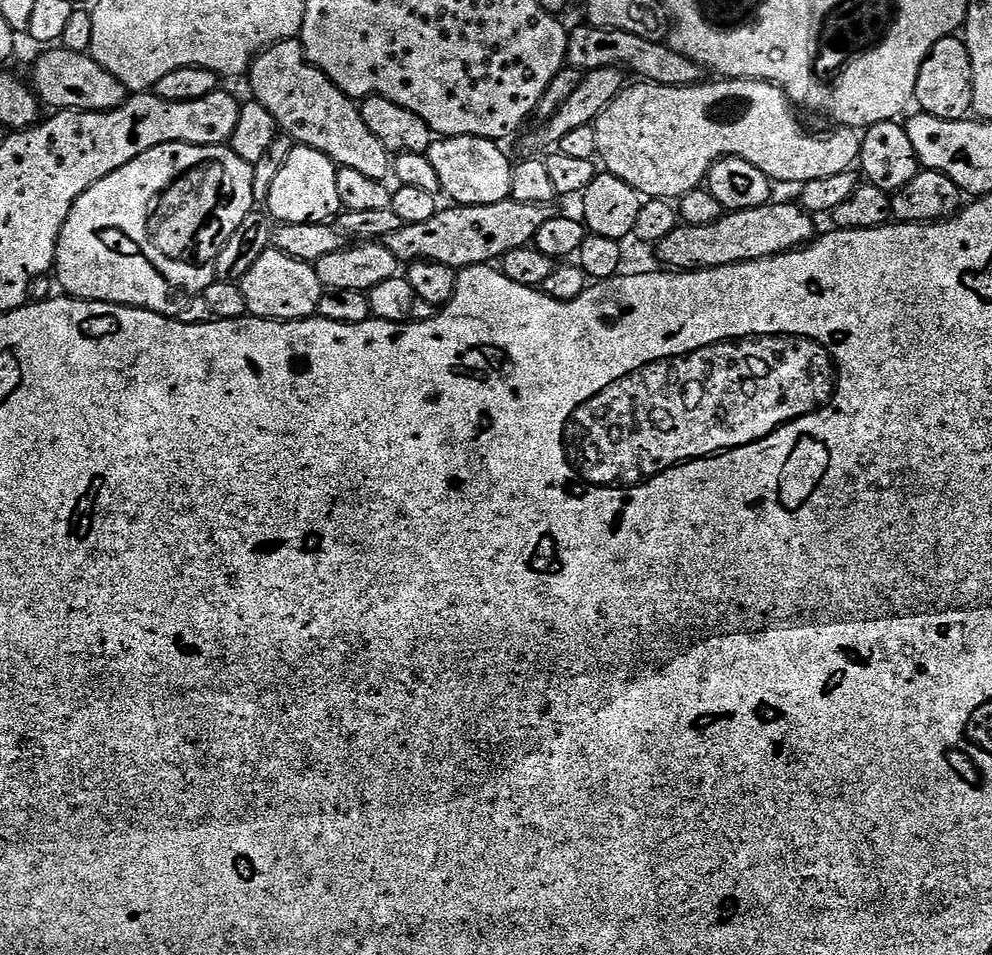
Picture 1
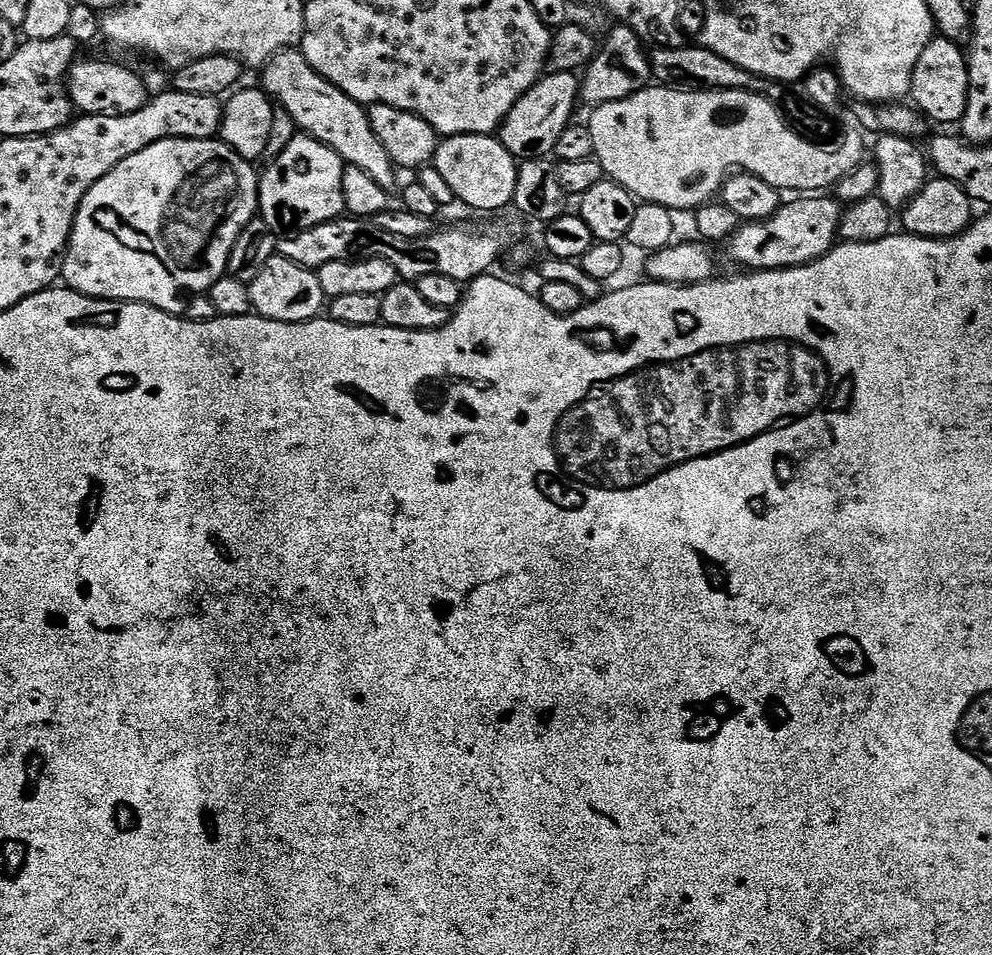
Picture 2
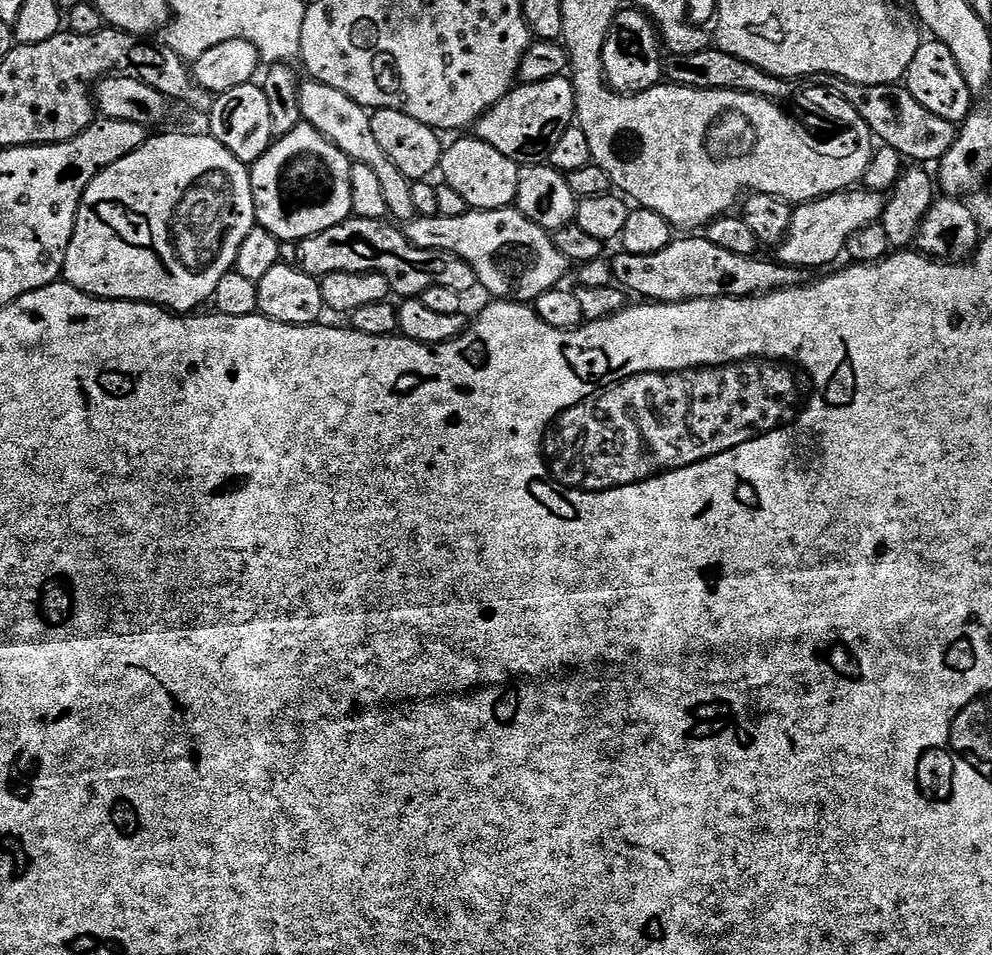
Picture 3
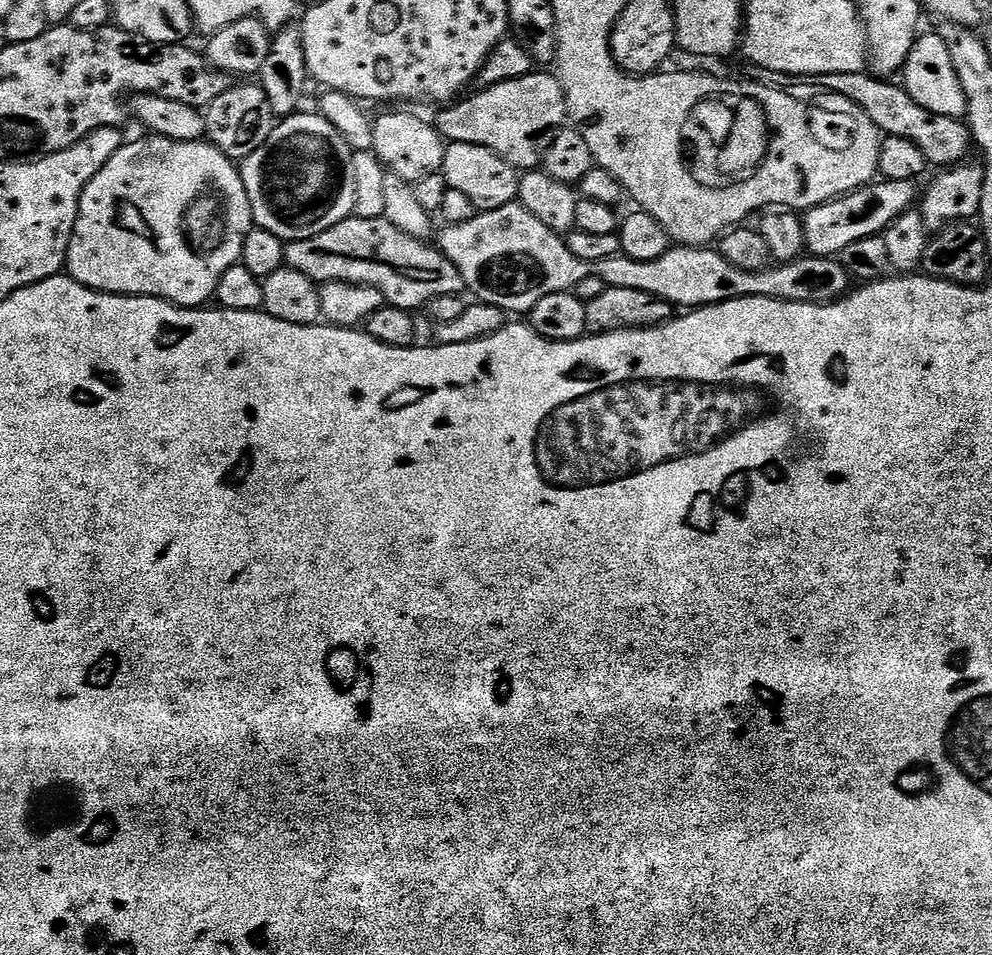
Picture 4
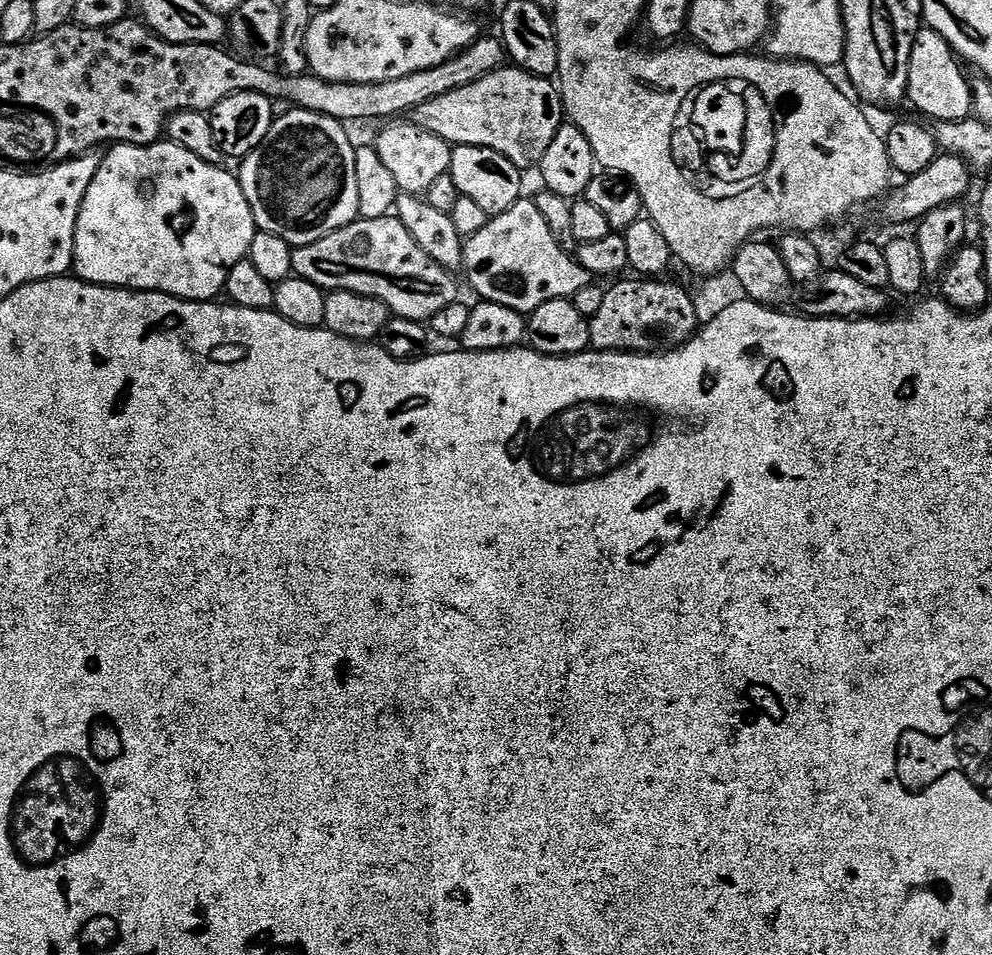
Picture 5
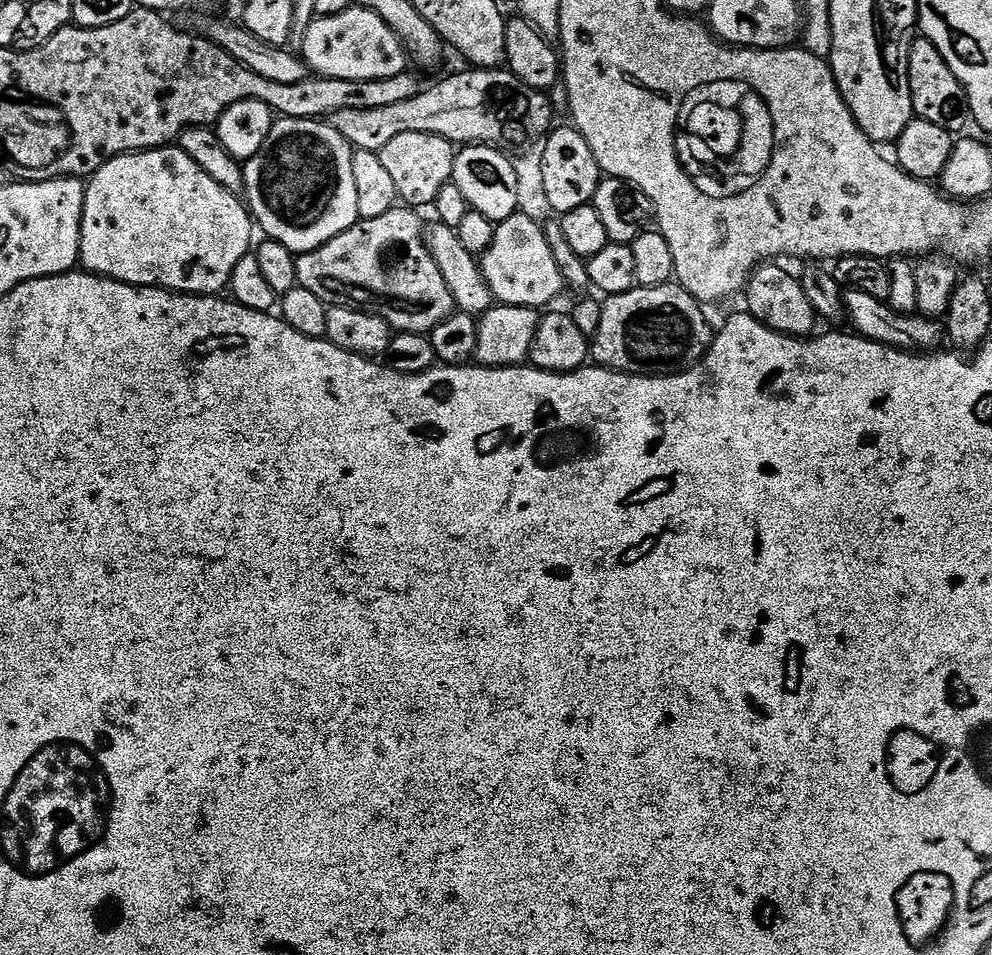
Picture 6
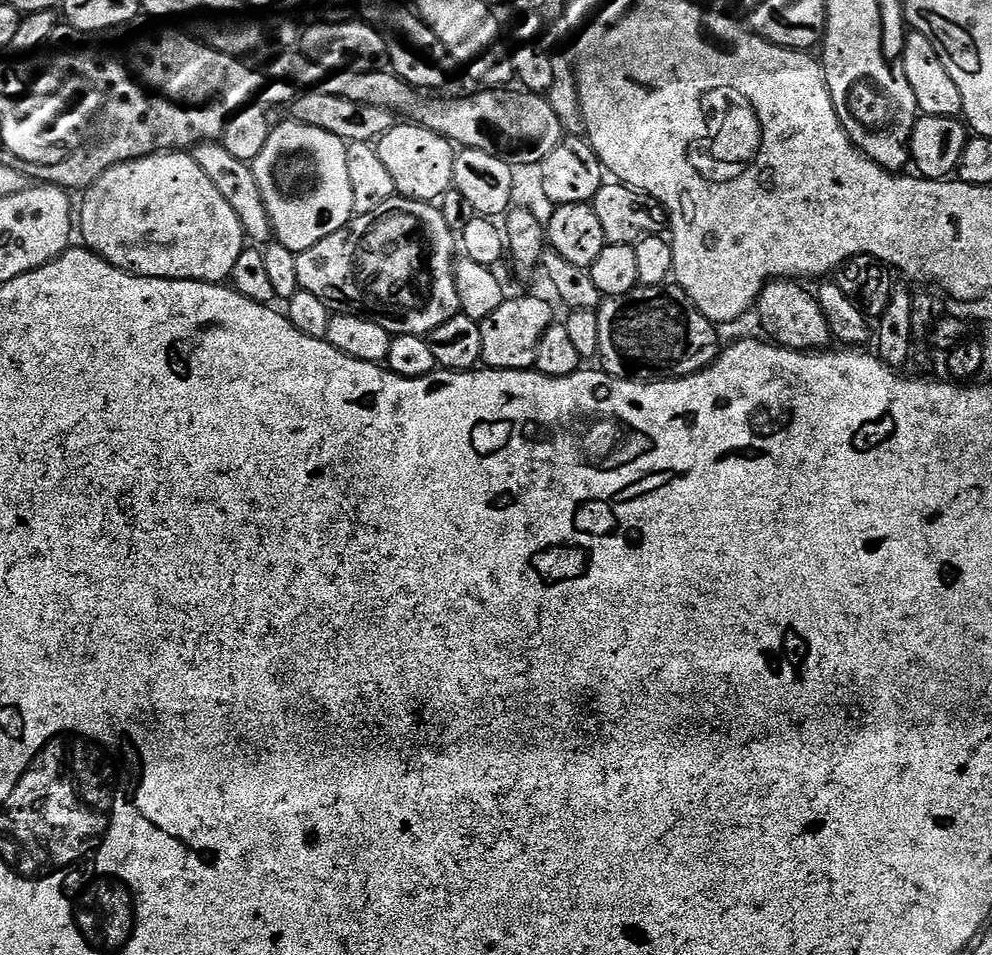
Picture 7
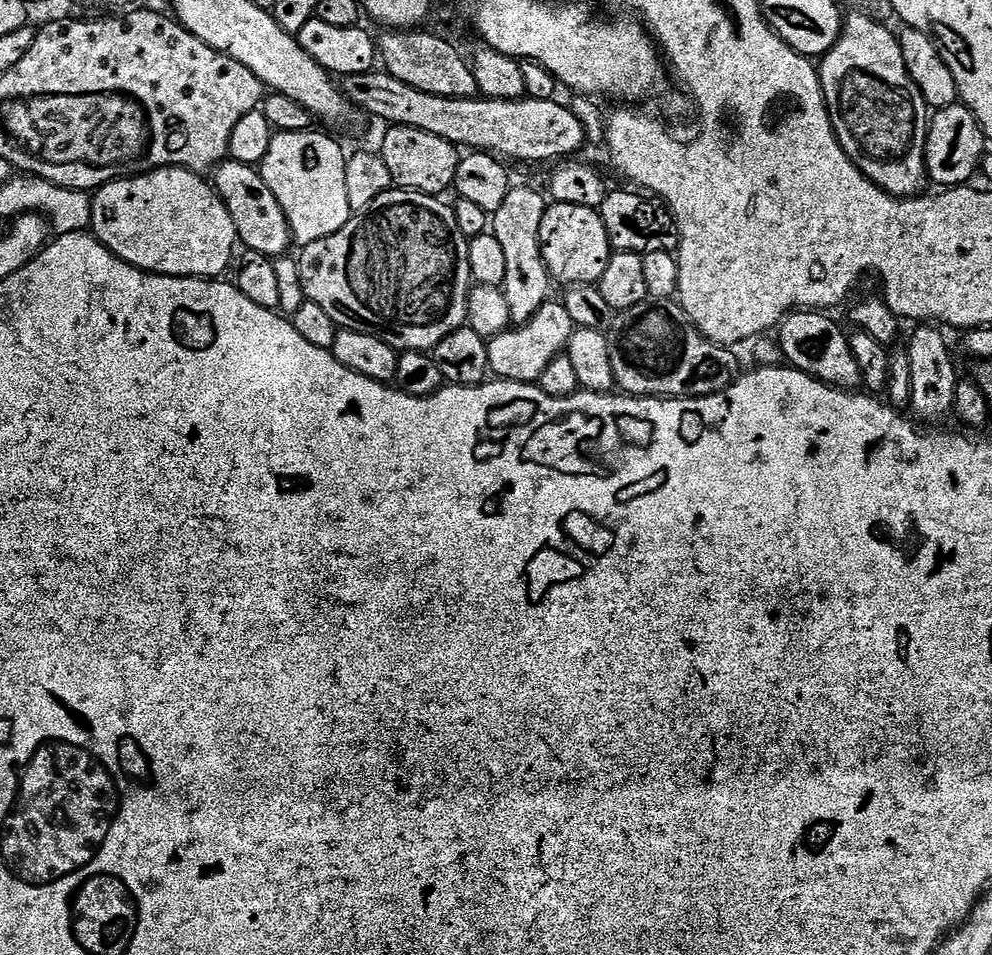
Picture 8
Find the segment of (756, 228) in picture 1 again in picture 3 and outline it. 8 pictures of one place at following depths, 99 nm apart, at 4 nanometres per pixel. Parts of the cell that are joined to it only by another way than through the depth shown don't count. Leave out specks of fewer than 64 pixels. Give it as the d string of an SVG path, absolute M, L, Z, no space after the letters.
M857 186L793 207L790 230L784 235L784 241L775 245L775 259L791 268L809 270L834 263L847 249L851 236L858 234L858 230L866 230L866 226L880 223L885 199L883 192L870 192L863 186Z

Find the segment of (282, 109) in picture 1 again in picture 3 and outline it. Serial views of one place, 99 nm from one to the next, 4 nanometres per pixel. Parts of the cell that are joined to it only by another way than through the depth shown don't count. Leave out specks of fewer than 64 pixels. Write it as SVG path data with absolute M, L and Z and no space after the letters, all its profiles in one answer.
M314 79L301 83L300 105L302 106L302 114L304 115L303 123L309 124L314 130L321 132L331 144L338 146L338 150L345 152L349 160L370 166L370 170L374 170L374 174L378 174L378 183L382 185L382 194L386 194L388 216L393 221L407 222L416 219L417 214L414 210L414 201L410 198L413 181L408 180L406 174L402 174L402 170L398 170L398 166L394 166L394 162L390 162L390 158L386 158L382 146L378 146L378 141L374 138L369 109L363 108L358 102L354 102L350 98L346 98L346 94L342 94L342 90L334 90L334 86L320 84Z

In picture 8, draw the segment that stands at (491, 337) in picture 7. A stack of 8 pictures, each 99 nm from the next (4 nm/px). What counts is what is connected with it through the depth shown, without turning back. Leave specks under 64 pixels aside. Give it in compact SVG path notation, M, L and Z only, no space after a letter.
M563 302L543 304L530 322L513 326L488 341L488 371L493 377L536 384L540 375L567 349L574 331L570 310Z

